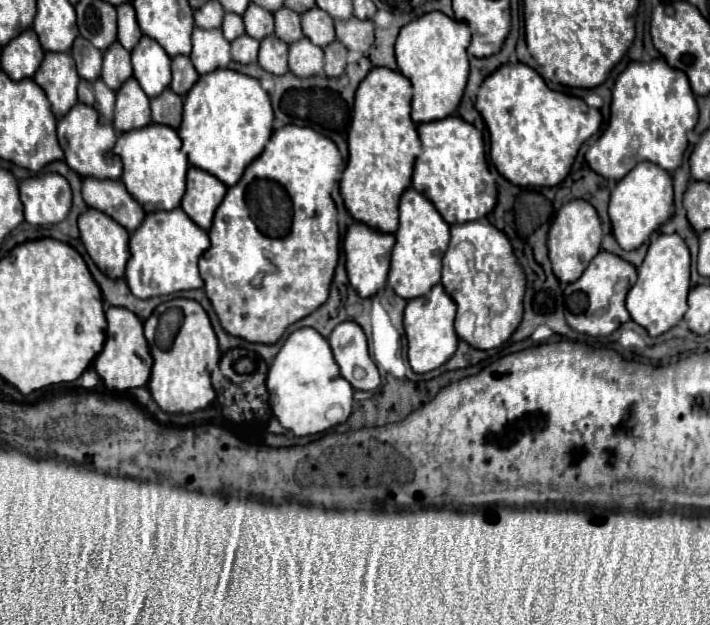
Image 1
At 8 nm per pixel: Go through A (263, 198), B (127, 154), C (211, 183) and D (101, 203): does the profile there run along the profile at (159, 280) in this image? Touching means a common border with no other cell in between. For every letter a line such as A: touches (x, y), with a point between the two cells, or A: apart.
A: touches (203, 253)
B: touches (164, 210)
C: touches (192, 220)
D: touches (140, 224)

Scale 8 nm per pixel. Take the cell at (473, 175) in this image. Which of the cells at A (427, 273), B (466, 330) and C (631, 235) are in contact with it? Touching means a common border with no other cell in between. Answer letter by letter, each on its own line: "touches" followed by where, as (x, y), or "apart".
A: touches (431, 203)
B: touches (468, 222)
C: apart

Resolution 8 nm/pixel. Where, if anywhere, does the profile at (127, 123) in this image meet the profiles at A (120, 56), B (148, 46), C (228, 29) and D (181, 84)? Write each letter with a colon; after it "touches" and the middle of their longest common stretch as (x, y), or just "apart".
A: touches (123, 83)
B: touches (141, 86)
C: apart
D: apart

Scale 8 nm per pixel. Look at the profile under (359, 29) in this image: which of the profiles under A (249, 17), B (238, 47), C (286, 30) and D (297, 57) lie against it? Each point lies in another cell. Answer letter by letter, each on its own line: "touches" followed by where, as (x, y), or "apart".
A: apart
B: apart
C: apart
D: apart

